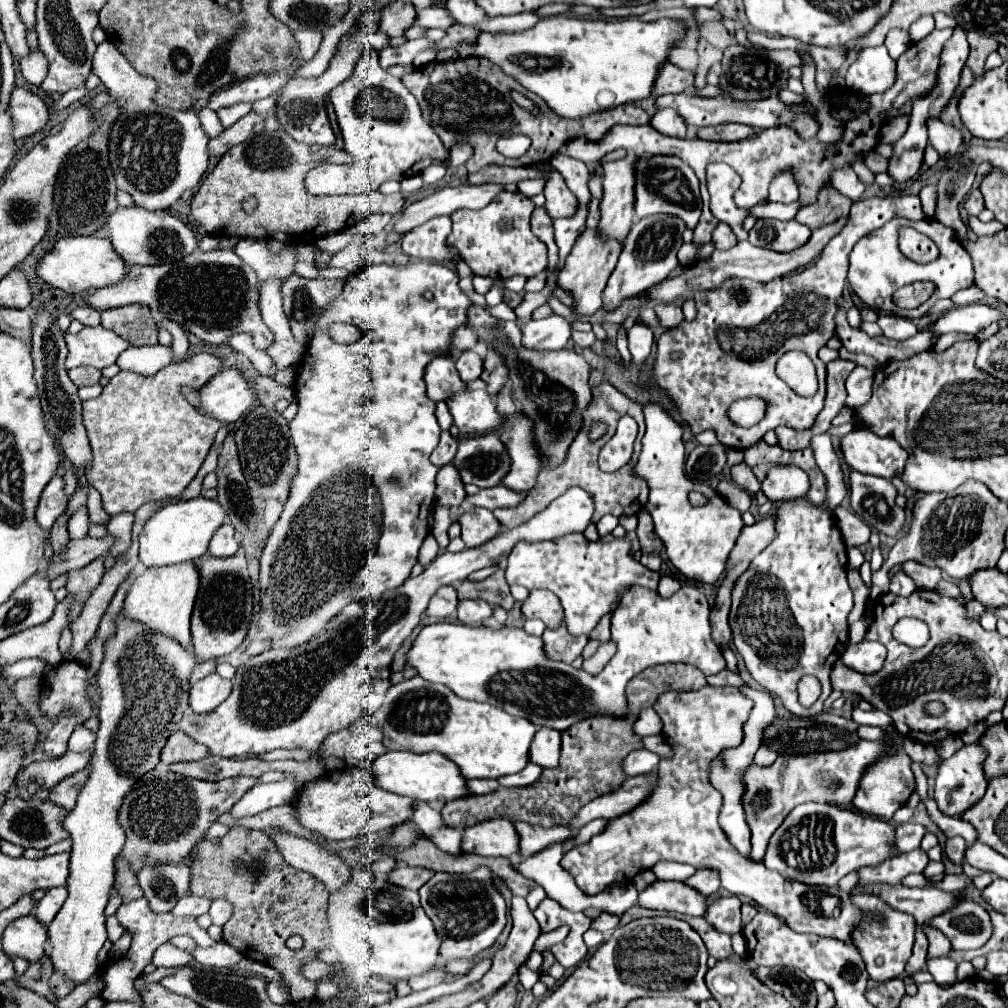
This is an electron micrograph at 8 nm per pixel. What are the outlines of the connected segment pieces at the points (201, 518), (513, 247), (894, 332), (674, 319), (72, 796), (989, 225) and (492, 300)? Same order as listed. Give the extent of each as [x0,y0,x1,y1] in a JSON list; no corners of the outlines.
[[139,498,227,566],[447,192,547,278],[877,314,919,340],[653,304,685,328],[49,770,87,810],[969,216,1005,236],[485,280,504,306]]

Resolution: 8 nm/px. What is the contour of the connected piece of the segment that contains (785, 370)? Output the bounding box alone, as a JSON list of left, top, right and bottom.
[777,350,818,396]

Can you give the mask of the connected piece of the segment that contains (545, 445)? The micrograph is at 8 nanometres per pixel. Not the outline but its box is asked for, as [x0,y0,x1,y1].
[467,306,591,468]

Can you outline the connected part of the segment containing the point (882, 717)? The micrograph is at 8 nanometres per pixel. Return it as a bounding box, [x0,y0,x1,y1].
[853,710,891,728]

